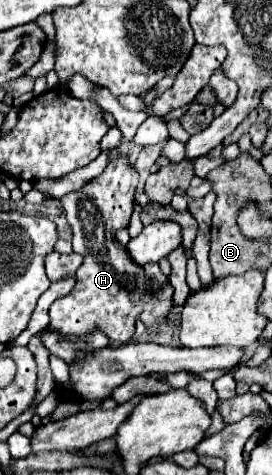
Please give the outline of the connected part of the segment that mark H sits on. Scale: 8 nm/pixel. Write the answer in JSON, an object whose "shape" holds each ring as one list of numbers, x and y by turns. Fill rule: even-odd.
{"shape":[[118,154,108,162,100,176,88,180,80,190,60,198,72,230,72,248,84,256,84,262,76,270,74,290,50,306,50,328,56,328,66,336,82,336,98,326,112,338,132,336,136,332,136,320,142,320,152,330,156,330,160,322,166,322,172,310,172,286,166,284,160,292,150,292,146,288,148,278,144,276,144,270,128,260,126,246,114,236,130,222,136,184,136,168,124,154]]}

